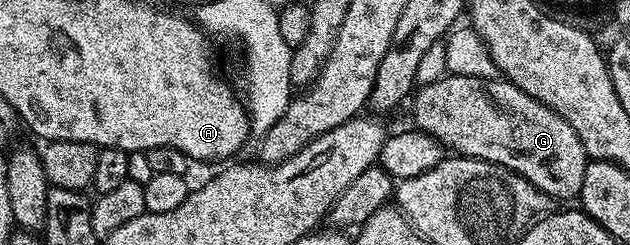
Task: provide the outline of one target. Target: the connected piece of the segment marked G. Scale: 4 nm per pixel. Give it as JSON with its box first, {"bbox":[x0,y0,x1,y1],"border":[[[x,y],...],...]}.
{"bbox":[410,74,589,201],"border":[[[445,74],[437,82],[422,85],[414,93],[410,104],[411,116],[415,119],[414,127],[437,138],[444,149],[460,156],[472,156],[475,160],[505,166],[511,172],[524,176],[529,183],[537,186],[537,190],[550,196],[552,201],[578,197],[589,157],[581,146],[581,138],[577,138],[577,130],[573,130],[573,126],[569,126],[561,114],[549,110],[549,106],[537,102],[537,98],[525,94],[525,90],[521,90],[512,80]]]}

